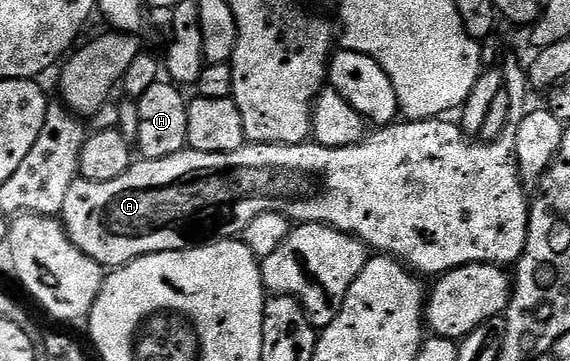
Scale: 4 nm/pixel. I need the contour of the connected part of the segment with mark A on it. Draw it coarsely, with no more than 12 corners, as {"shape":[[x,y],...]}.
{"shape":[[511,76],[485,143],[444,117],[77,178],[105,269],[321,223],[421,276],[528,236]]}

